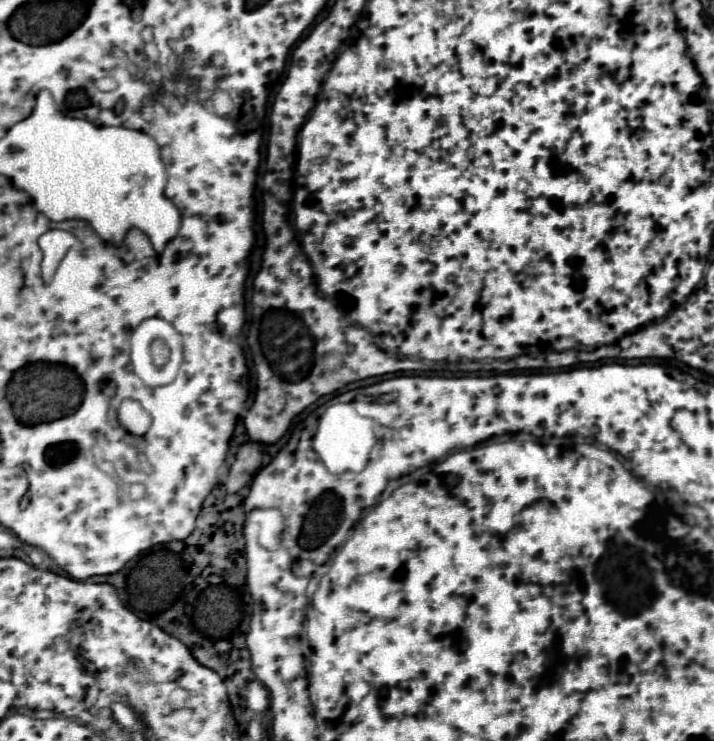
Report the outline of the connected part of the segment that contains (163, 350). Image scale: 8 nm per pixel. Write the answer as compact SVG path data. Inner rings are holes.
M154 341L152 343L152 359L154 359L154 365L164 365L168 361L168 355L170 355L170 349L162 341Z

